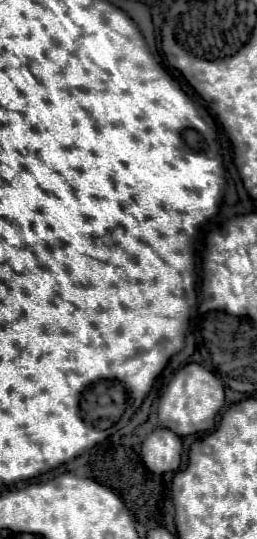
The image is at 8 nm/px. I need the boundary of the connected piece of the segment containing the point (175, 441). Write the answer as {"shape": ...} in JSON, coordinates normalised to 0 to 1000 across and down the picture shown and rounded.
{"shape":[[[646,794],[599,798],[553,820],[553,853],[568,868],[599,879],[693,872],[700,846],[708,846],[708,816]]]}

